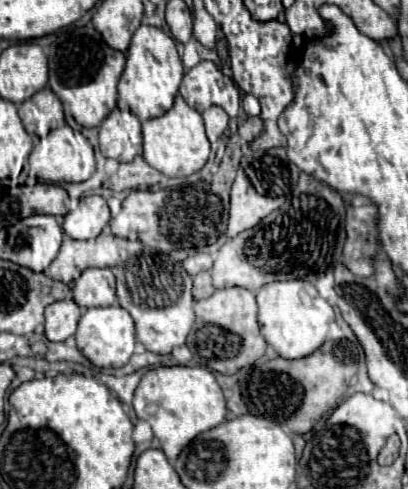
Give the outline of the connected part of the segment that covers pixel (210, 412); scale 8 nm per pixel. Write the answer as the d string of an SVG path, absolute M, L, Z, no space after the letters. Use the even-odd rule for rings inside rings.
M157 367L157 369L147 371L143 375L139 387L135 389L133 407L135 407L137 417L151 425L151 429L153 429L155 437L161 441L161 449L165 451L169 461L175 461L175 457L179 457L183 447L189 445L199 433L213 429L215 425L221 425L227 415L223 391L221 391L215 375L205 367Z

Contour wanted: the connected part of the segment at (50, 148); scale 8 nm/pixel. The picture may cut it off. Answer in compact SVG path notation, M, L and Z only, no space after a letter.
M69 125L53 129L45 139L39 139L29 155L29 165L37 181L43 183L79 183L93 175L95 171L95 157L91 143L79 133L79 139L75 137L73 129Z

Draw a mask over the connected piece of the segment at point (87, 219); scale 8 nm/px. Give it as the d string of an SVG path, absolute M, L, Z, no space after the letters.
M101 195L83 197L79 207L69 211L63 219L63 231L71 239L93 239L109 225L111 213Z

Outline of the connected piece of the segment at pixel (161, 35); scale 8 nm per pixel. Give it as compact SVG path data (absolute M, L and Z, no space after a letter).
M141 25L131 39L127 51L127 65L119 79L119 97L129 105L129 109L141 119L161 117L171 109L183 77L183 65L175 47L175 41L161 29L151 25Z

